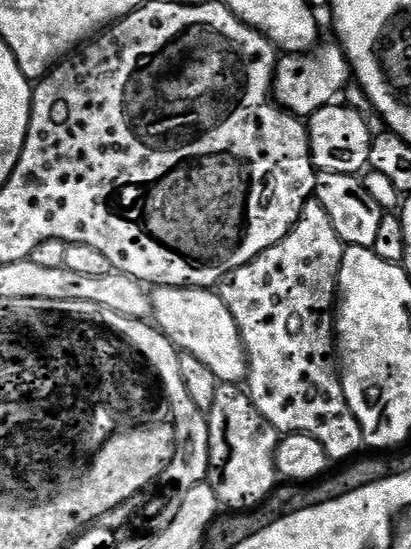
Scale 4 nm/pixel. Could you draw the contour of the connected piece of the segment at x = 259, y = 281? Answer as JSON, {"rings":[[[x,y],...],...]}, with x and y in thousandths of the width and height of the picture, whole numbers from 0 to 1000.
{"rings":[[[754,366],[735,381],[706,424],[696,424],[676,446],[657,446],[657,454],[569,490],[530,517],[533,541],[550,563],[560,563],[594,623],[594,641],[603,645],[599,710],[613,736],[637,760],[647,760],[647,767],[657,767],[657,774],[667,774],[672,785],[691,792],[764,796],[808,840],[854,838],[873,831],[876,814],[888,812],[881,774],[871,774],[842,730],[837,692],[813,645],[813,561],[822,552],[839,448],[803,403],[803,388],[793,388],[779,370]]]}

